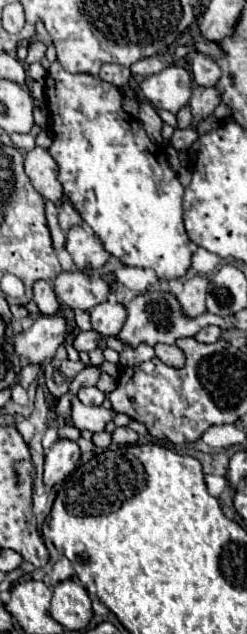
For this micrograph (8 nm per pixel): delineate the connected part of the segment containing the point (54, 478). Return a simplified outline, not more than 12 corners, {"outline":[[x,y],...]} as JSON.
{"outline":[[58,439],[46,453],[44,483],[56,485],[80,463],[76,441]]}

